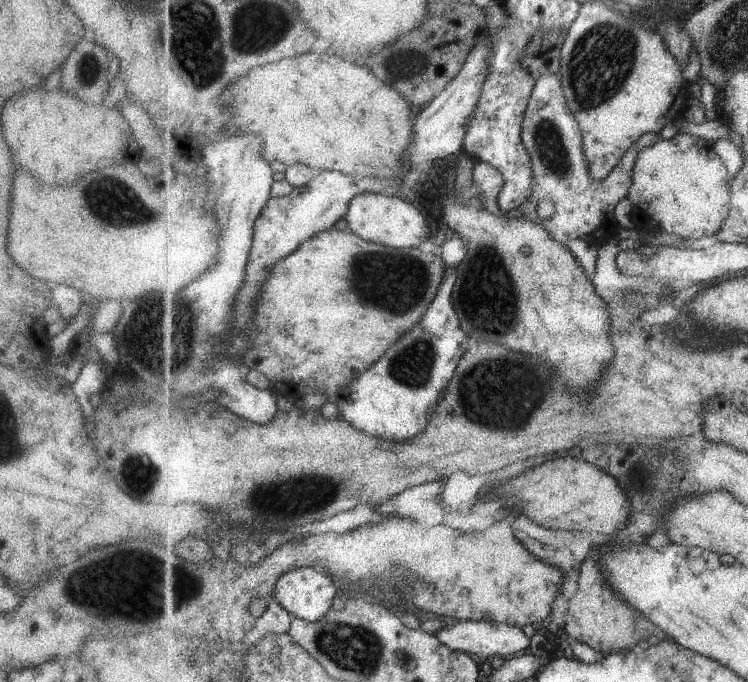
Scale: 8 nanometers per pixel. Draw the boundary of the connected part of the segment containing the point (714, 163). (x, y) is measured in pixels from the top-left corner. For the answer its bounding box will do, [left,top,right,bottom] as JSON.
[627,132,732,240]

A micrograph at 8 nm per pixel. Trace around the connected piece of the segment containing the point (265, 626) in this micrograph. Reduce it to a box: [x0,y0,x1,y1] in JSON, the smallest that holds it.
[242,599,294,648]

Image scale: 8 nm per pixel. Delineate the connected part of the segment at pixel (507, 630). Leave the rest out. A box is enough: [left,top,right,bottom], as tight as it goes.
[436,621,531,660]

